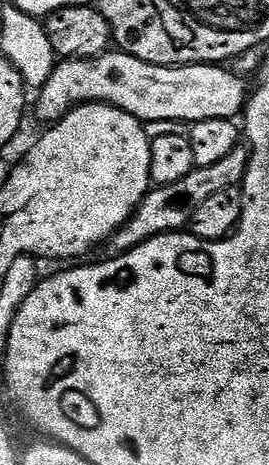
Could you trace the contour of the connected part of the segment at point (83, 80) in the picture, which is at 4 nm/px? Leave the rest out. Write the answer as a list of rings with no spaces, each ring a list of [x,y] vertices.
[[[106,52],[97,58],[67,58],[58,61],[47,84],[43,84],[43,88],[36,91],[38,120],[45,122],[44,124],[59,122],[68,116],[74,106],[86,104],[114,106],[127,112],[142,124],[159,121],[192,124],[203,120],[223,120],[224,118],[233,120],[244,111],[246,101],[251,93],[250,87],[245,87],[245,82],[239,75],[225,70],[229,68],[221,64],[156,66],[124,52],[113,53]]]

